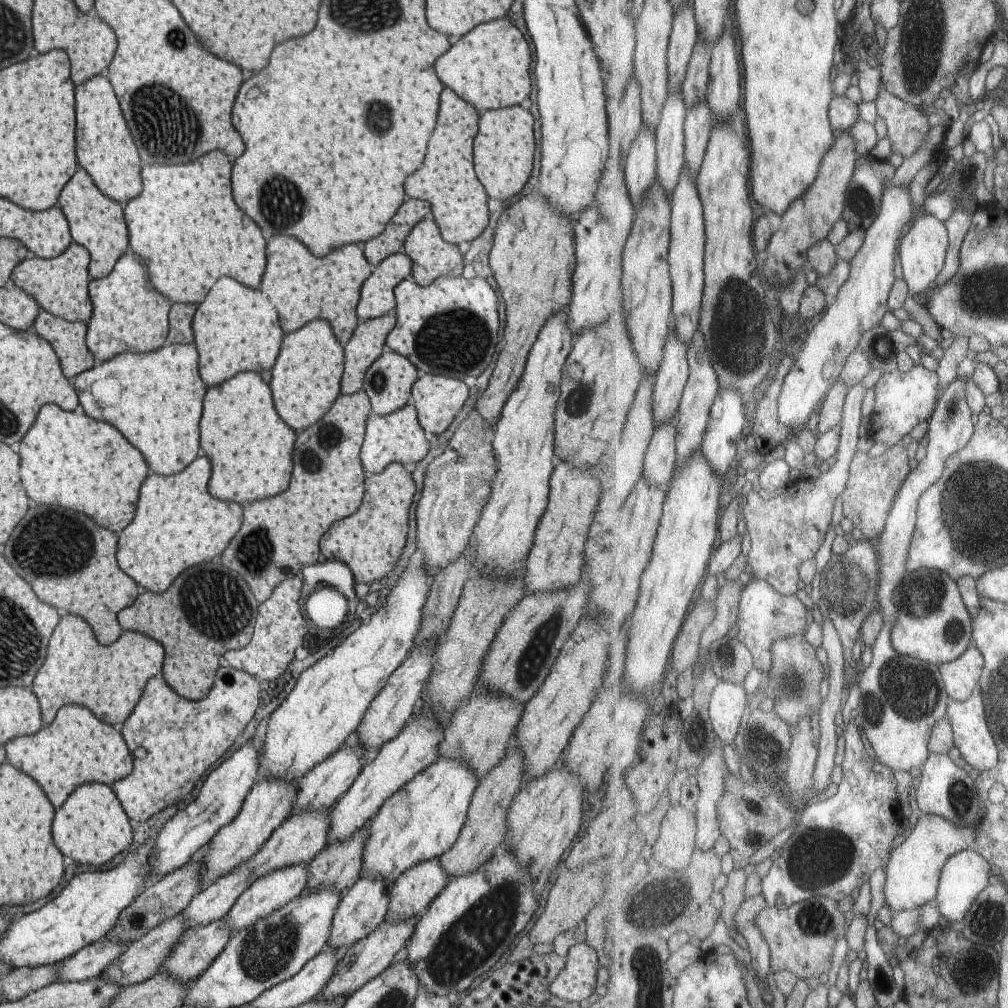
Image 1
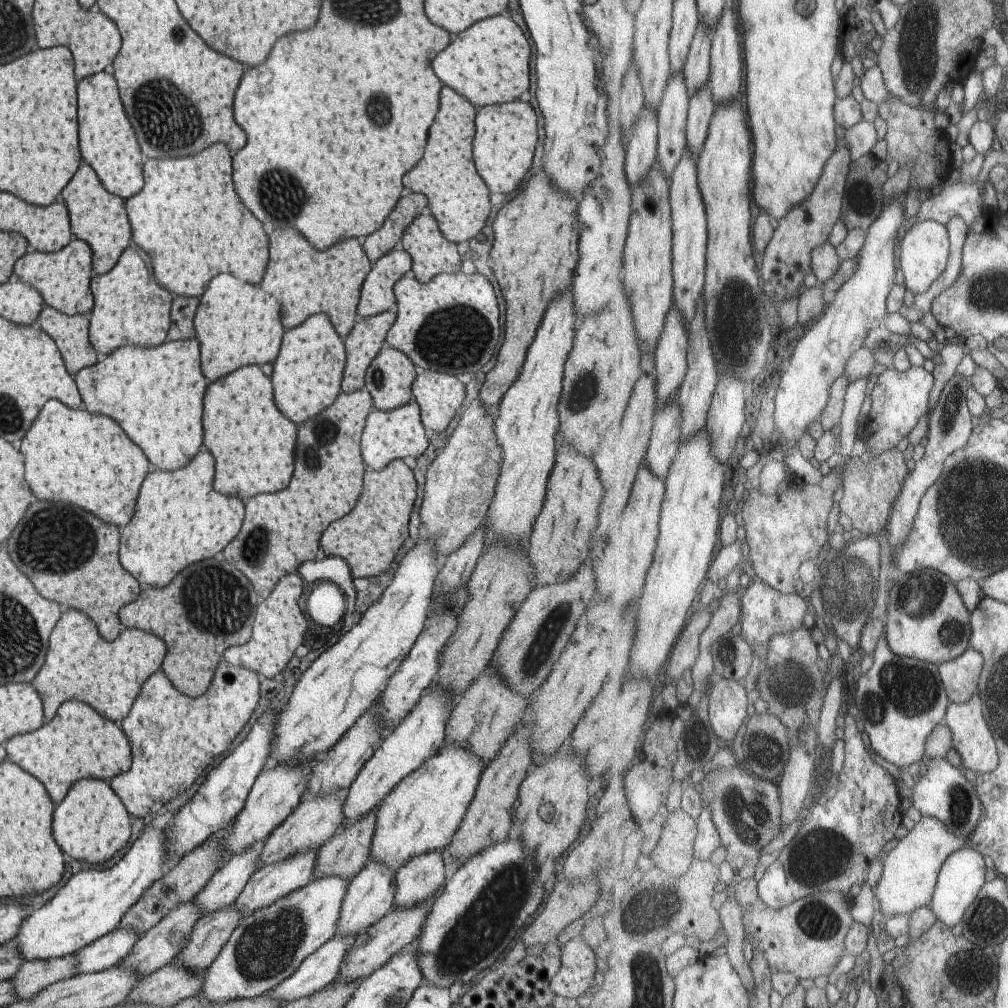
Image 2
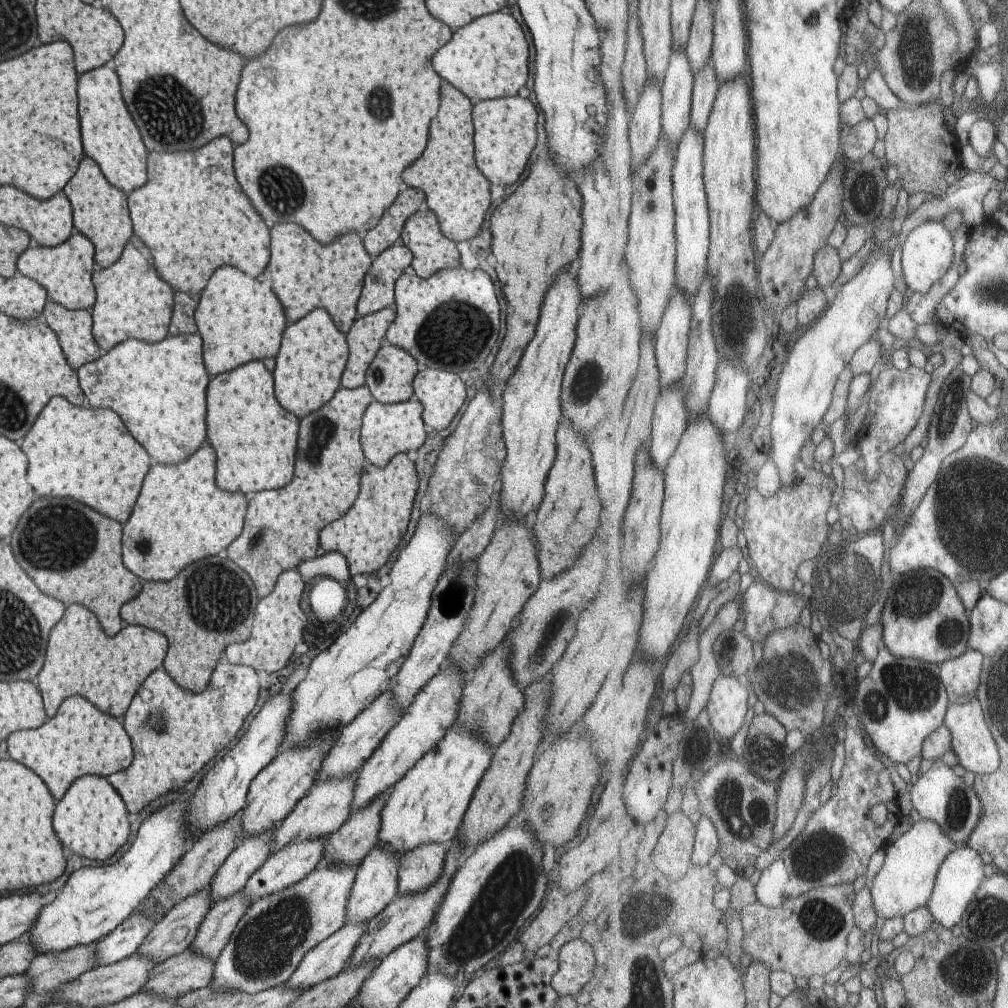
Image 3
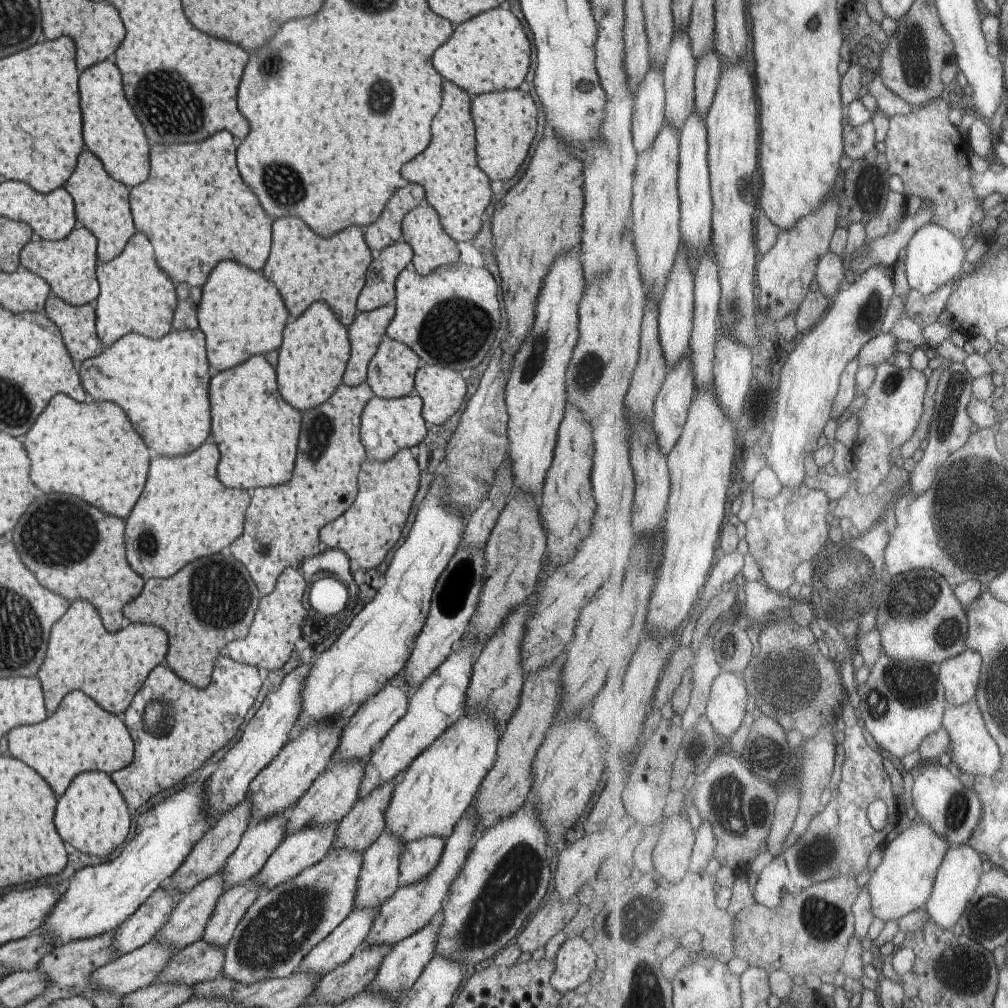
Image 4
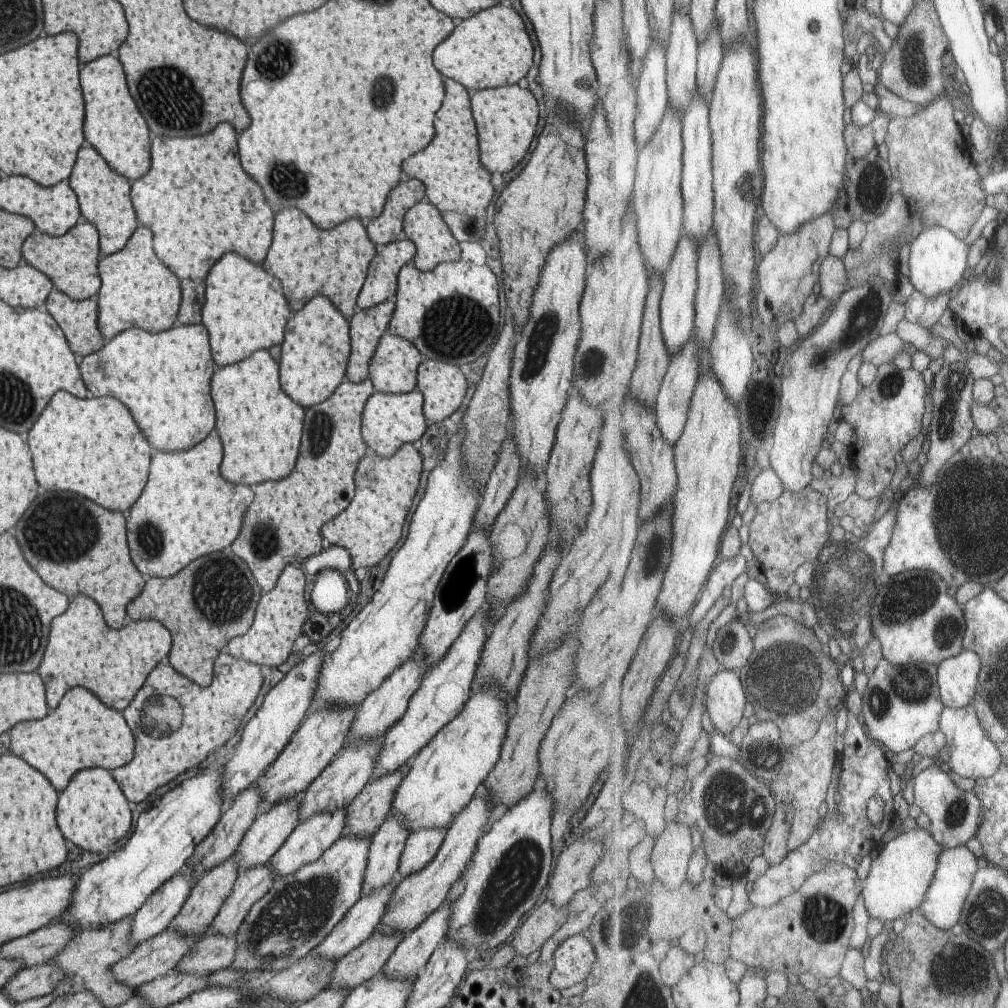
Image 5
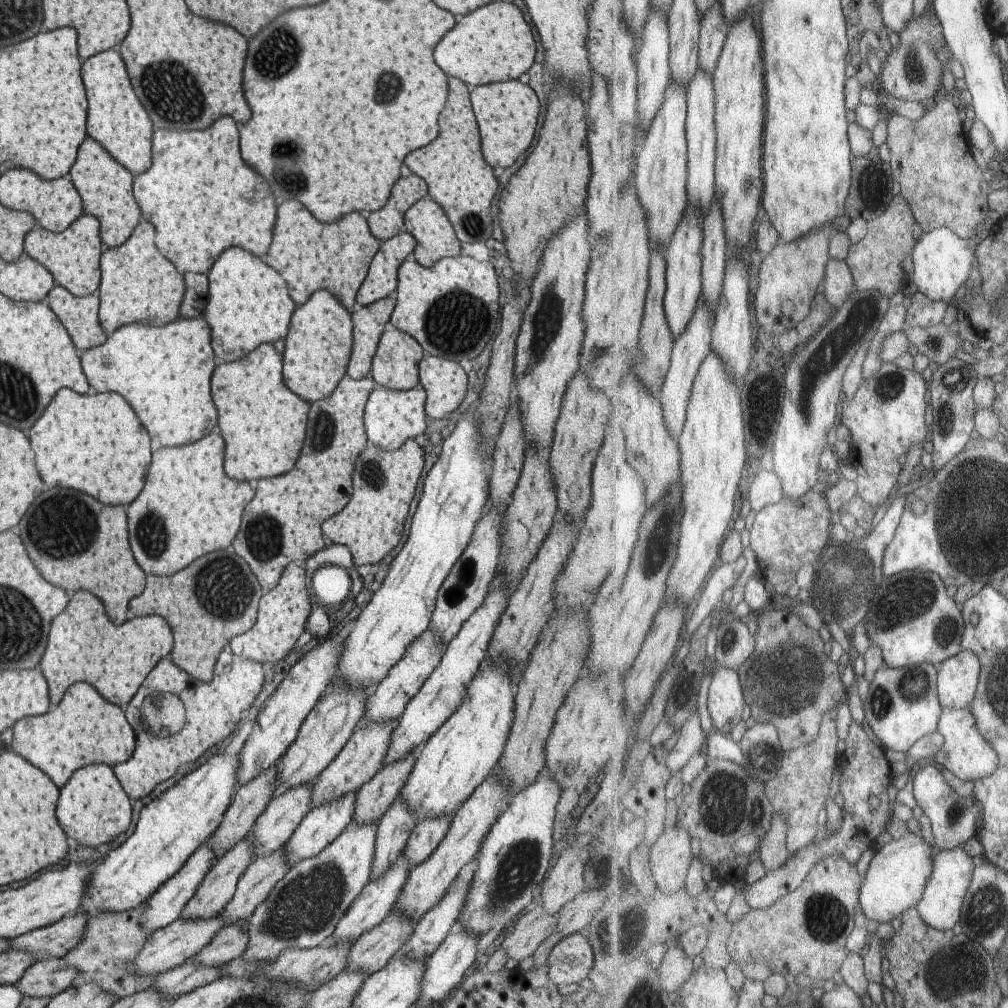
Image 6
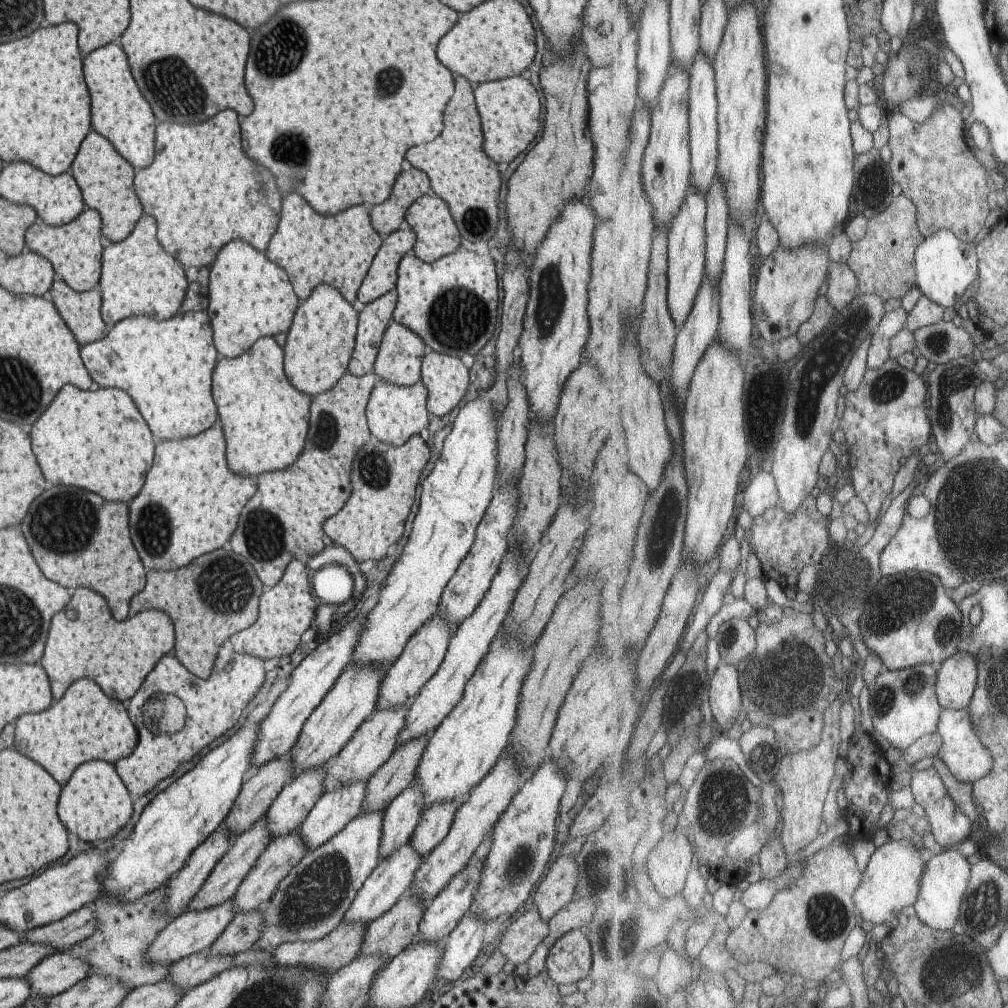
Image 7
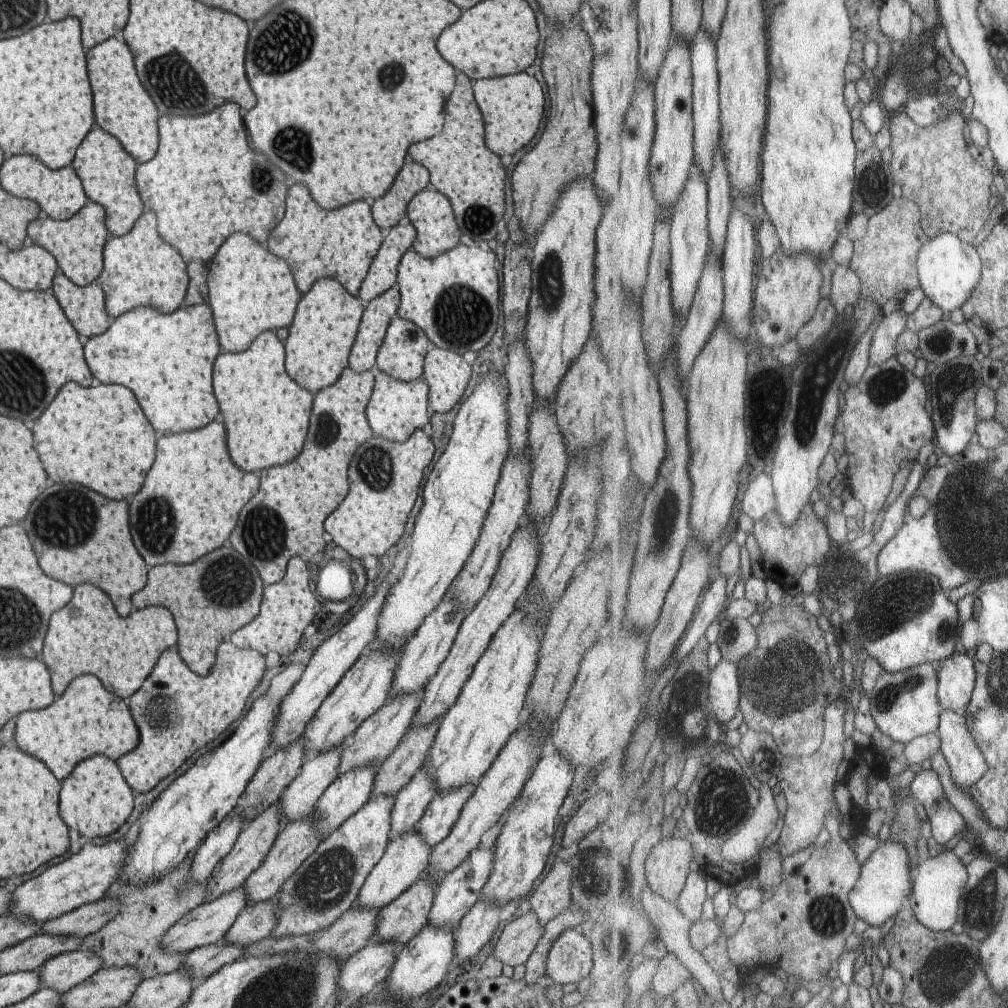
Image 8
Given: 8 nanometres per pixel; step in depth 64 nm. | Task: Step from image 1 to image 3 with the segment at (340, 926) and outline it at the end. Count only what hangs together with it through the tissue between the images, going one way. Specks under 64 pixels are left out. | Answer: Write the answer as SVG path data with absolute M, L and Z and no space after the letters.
M375 844L355 870L355 878L353 878L349 898L347 898L347 904L345 904L343 924L366 925L370 918L377 916L396 897L397 869L398 859L393 858L391 852L383 852Z

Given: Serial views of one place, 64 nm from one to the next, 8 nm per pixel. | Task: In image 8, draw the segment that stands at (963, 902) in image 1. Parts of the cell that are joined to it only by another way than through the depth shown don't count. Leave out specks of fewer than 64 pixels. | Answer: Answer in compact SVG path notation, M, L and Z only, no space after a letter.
M945 851L928 858L917 867L914 875L915 890L907 904L915 910L917 918L933 930L951 930L959 920L963 892L970 881L968 865L953 851Z

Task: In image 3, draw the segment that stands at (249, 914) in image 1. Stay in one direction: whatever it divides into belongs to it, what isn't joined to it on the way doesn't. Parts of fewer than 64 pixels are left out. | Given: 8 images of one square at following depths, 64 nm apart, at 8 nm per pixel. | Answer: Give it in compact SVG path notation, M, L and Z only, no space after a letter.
M325 837L315 838L315 840L299 840L299 842L291 842L287 846L283 846L271 854L265 859L265 862L253 872L253 874L247 879L244 887L241 890L241 894L249 900L249 904L265 898L265 896L271 896L287 886L293 886L296 882L299 882L302 878L305 878L309 874L310 870L313 870L316 866L320 865L322 861L323 848Z

